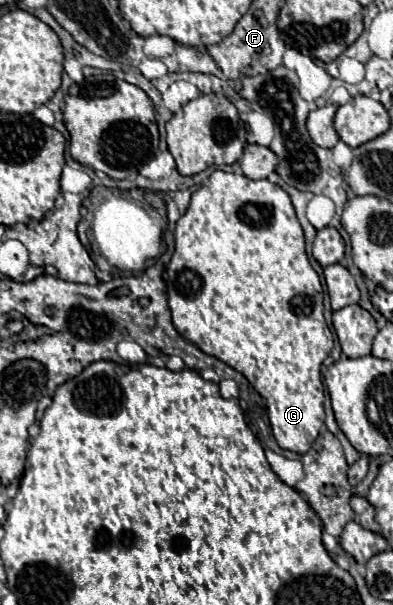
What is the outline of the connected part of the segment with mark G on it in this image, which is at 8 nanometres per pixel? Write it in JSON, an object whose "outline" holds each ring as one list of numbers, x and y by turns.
{"outline":[[214,171,208,179,206,185,202,185,198,191,192,193,192,201,188,211,178,219,176,223,176,231,174,231,174,239,176,239,176,249,172,255,172,261,166,269,166,289,168,289,168,305,172,311,172,323,178,329,178,333,192,341,198,349,202,349,206,355,212,355,216,359,220,359,222,363,226,363,228,367,240,371,250,385,264,397,266,401,266,409,268,409,268,419,272,425,272,433,278,441,278,445,286,451,304,455,308,453,308,449,312,447,312,441,316,441,320,427,324,425,324,385,320,379,320,367,322,361,328,357,328,353,332,351,334,345,334,337,330,333,330,329,326,327,324,315,322,315,322,299,324,299,324,291,318,279,318,273,310,267,306,251,304,251,304,233,302,227,296,219,292,201,288,197,286,191,282,191,278,185,270,183,268,179,260,179,260,181,252,181,244,175,236,175,236,173,226,173,226,171]]}

